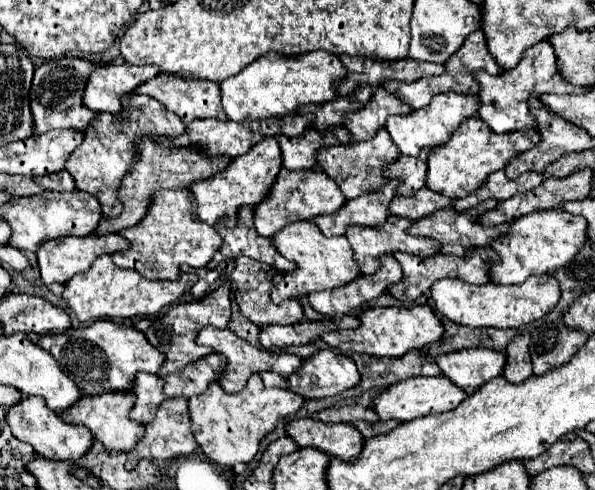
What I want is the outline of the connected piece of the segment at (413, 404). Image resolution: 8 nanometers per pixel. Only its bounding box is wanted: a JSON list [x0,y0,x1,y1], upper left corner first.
[374,376,470,422]

